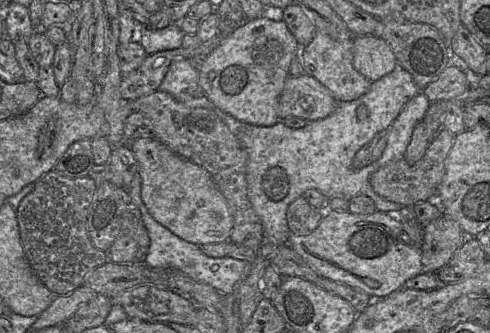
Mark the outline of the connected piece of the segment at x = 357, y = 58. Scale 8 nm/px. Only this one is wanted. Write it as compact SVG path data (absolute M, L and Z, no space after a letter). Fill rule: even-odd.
M353 37L354 68L369 81L376 81L394 70L398 64L389 44L380 37Z

